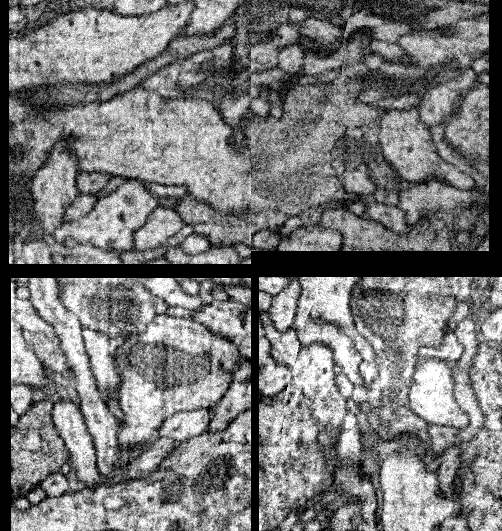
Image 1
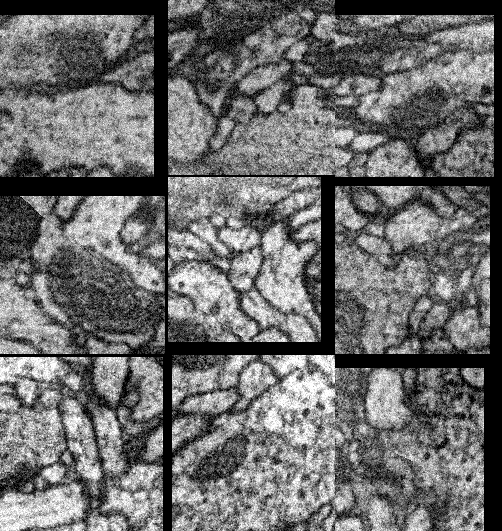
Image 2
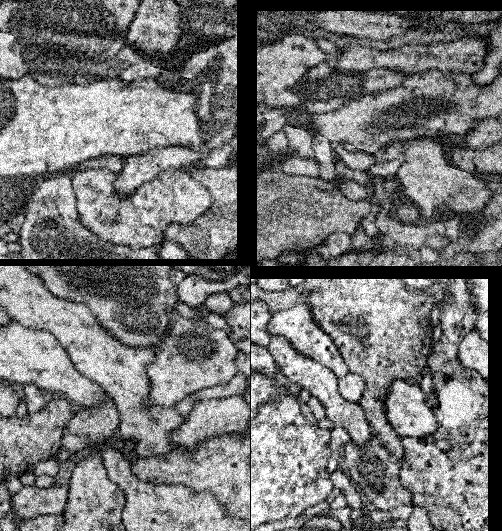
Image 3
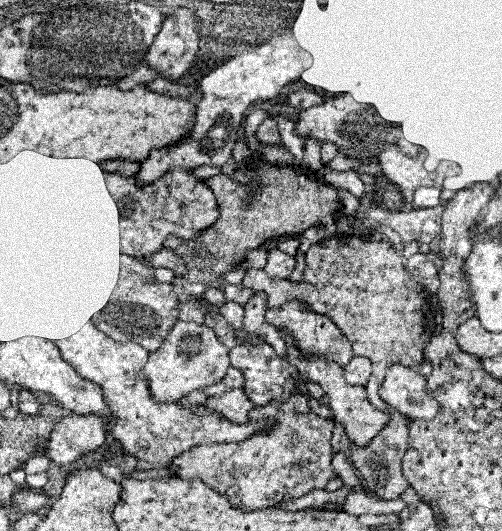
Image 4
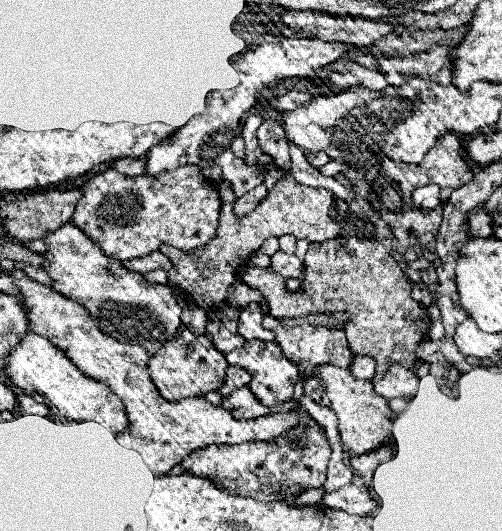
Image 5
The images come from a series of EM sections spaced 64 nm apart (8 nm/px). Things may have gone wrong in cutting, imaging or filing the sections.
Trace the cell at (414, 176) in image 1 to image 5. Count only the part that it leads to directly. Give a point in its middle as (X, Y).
(445, 165)

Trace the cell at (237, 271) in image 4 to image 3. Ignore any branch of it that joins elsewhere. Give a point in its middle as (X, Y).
(194, 290)

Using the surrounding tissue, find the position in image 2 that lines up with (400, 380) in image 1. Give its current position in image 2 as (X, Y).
(357, 388)

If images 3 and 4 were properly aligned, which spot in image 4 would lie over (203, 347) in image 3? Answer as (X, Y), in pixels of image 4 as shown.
(194, 344)

